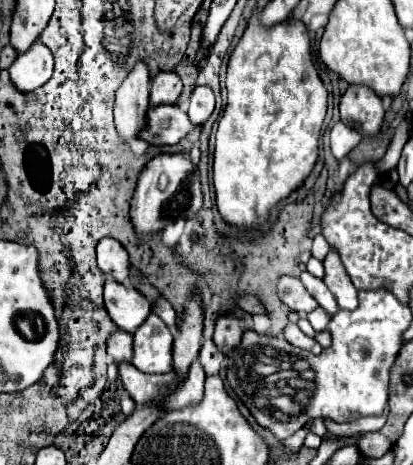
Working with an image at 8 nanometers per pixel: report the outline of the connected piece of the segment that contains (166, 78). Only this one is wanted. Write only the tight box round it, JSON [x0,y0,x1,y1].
[151,71,183,105]

